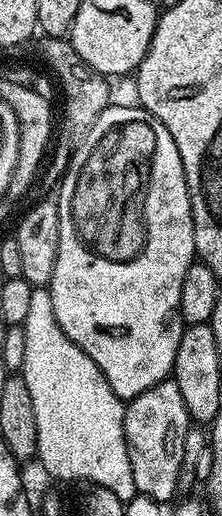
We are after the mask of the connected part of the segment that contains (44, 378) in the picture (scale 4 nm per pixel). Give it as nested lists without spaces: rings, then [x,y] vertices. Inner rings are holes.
[[[33,287],[24,333],[26,362],[22,375],[33,399],[34,418],[37,419],[36,456],[41,466],[56,480],[89,480],[89,485],[110,490],[119,500],[133,500],[138,493],[134,486],[134,470],[130,470],[128,443],[124,437],[125,401],[114,394],[110,382],[106,382],[96,363],[77,344],[70,342],[70,338],[66,338],[62,326],[58,326],[58,318],[54,318],[52,293],[47,287]]]

